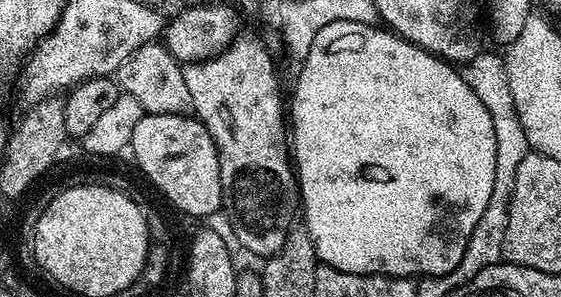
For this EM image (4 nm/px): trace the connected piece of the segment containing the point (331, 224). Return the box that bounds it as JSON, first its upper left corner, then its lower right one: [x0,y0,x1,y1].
[290,21,496,279]

